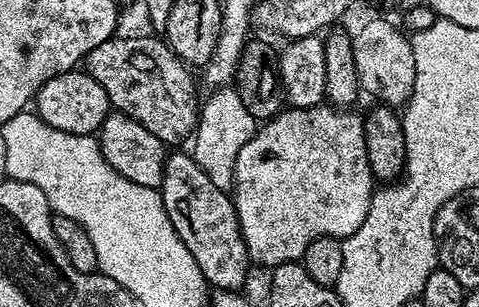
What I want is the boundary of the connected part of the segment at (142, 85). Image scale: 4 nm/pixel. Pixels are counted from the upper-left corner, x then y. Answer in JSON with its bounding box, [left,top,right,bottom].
[83,35,199,147]

